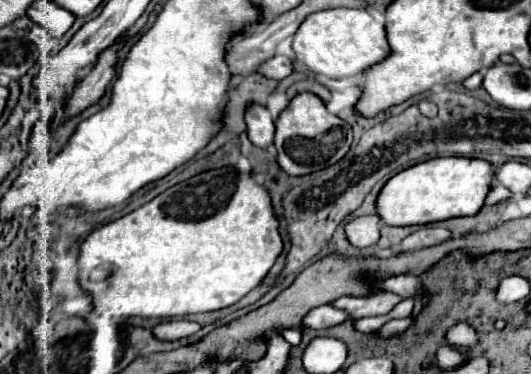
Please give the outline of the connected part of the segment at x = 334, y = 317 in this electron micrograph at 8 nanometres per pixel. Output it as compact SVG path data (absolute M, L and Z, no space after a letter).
M320 305L316 309L312 309L306 319L304 319L304 327L312 327L312 329L324 329L324 327L332 327L338 325L342 321L348 319L346 309L338 309L334 305Z

